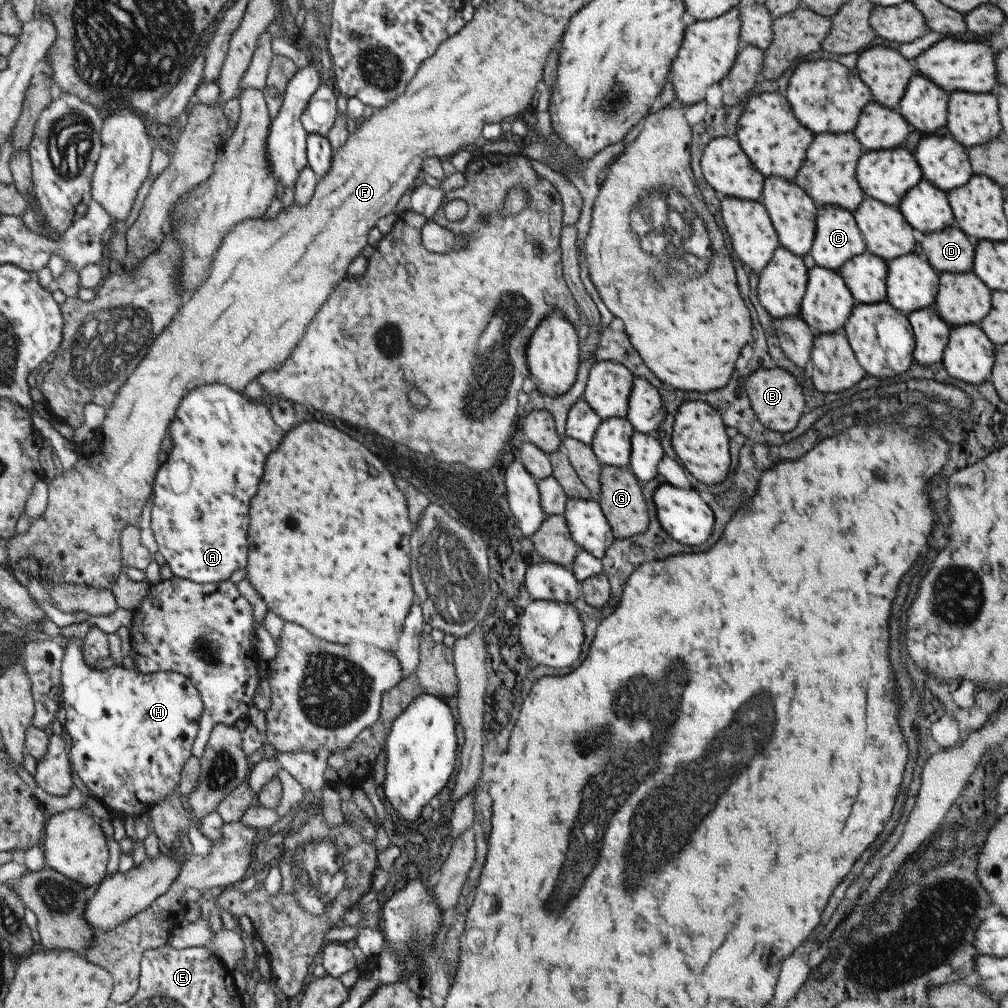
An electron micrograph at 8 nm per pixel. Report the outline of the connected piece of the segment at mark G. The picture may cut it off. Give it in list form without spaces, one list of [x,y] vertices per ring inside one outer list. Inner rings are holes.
[[[602,466],[601,492],[596,496],[602,512],[610,523],[612,539],[625,539],[642,534],[648,530],[650,524],[650,513],[644,499],[644,493],[639,479],[630,470],[629,466],[615,467]]]

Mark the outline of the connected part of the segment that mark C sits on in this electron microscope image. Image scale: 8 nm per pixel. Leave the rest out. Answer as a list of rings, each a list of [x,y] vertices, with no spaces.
[[[819,206],[810,250],[815,264],[830,270],[839,270],[844,262],[867,250],[853,214],[839,207]]]

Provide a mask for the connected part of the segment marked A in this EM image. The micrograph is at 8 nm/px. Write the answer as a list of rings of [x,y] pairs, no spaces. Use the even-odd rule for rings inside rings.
[[[206,384],[206,386],[197,386],[192,392],[188,392],[182,398],[180,405],[176,410],[177,414],[171,423],[169,432],[174,441],[174,448],[168,456],[166,462],[159,465],[157,474],[153,483],[153,495],[151,510],[151,528],[154,538],[158,544],[160,554],[164,557],[166,563],[170,566],[174,577],[186,578],[192,582],[205,585],[210,582],[222,581],[229,579],[232,572],[245,568],[248,559],[248,526],[250,526],[250,500],[256,496],[258,492],[258,482],[264,474],[264,462],[268,458],[268,454],[272,454],[282,438],[284,438],[284,430],[274,423],[270,409],[261,403],[254,402],[252,399],[244,396],[243,392],[234,392],[232,388],[228,388],[226,384]]]

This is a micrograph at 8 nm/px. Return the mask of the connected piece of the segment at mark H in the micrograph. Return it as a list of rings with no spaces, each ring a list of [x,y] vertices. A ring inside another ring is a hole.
[[[68,639],[60,670],[62,700],[66,709],[65,727],[71,736],[70,762],[78,778],[115,817],[131,814],[135,818],[147,816],[152,802],[164,800],[177,790],[180,774],[192,756],[192,744],[199,731],[203,700],[190,680],[176,672],[144,674],[137,668],[128,670],[113,665],[95,669],[83,658],[82,640]]]

